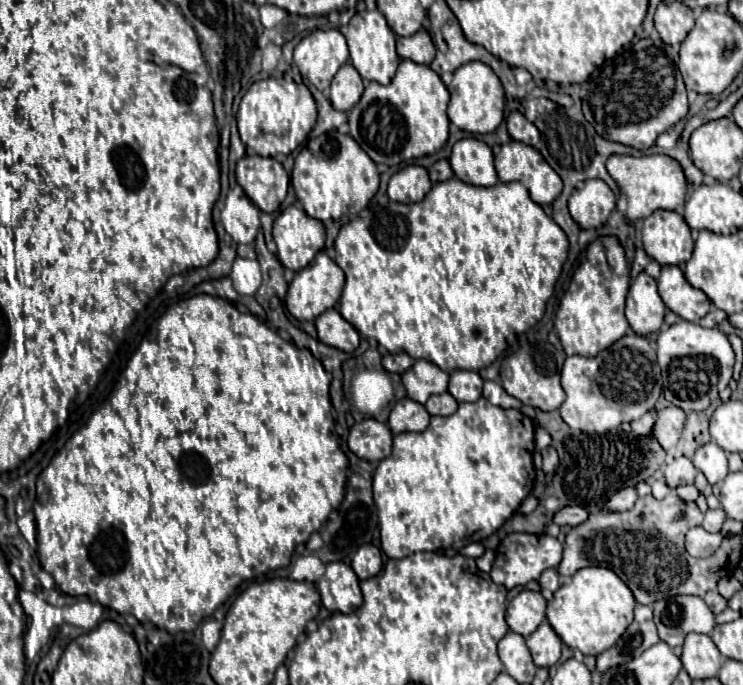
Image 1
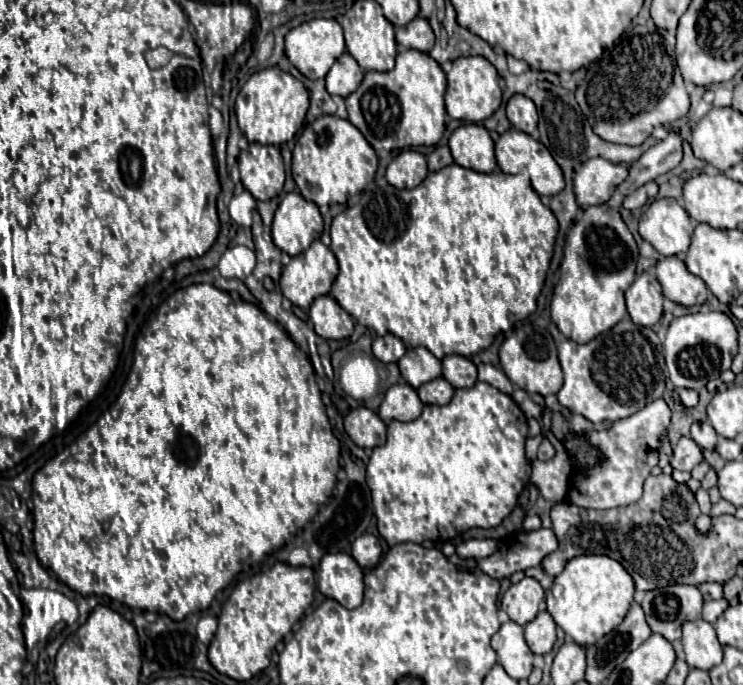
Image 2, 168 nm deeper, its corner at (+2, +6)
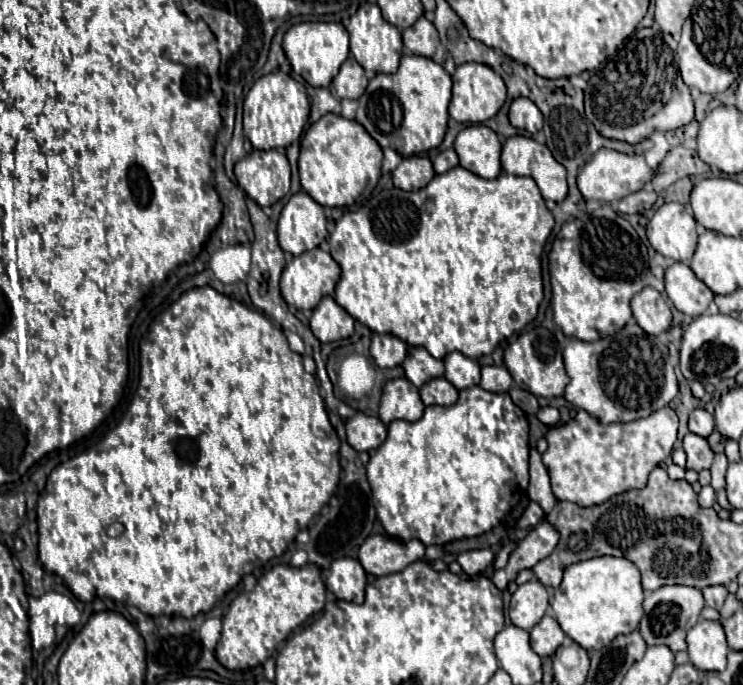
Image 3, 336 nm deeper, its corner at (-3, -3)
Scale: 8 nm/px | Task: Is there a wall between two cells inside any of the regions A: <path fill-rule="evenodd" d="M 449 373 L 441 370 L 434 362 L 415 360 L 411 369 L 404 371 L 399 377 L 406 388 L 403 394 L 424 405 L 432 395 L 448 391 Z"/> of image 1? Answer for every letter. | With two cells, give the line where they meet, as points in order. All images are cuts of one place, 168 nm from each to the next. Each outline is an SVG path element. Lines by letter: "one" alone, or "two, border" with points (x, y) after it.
A: one

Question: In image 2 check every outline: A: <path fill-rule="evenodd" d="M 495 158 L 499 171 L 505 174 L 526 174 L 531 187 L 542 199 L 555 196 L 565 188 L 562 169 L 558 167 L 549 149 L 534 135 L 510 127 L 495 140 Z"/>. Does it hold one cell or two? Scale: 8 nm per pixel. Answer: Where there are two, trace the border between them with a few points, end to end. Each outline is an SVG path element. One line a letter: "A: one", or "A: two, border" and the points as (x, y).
A: one

